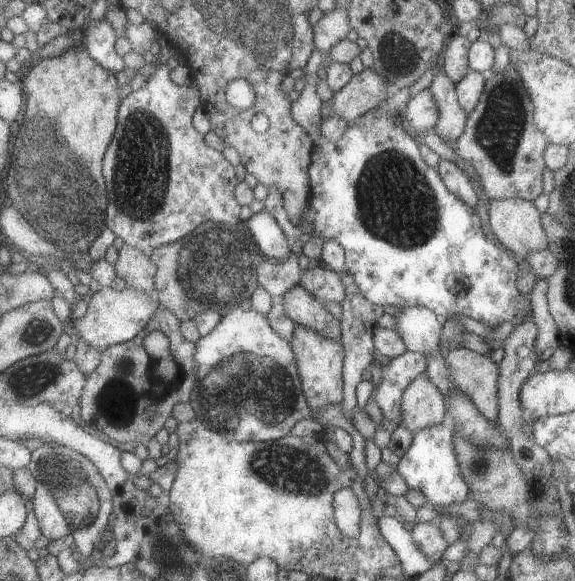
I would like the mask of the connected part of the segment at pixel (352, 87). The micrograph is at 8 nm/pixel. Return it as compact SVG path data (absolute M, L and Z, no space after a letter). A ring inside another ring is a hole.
M368 68L353 73L348 83L333 93L332 99L322 101L319 124L328 115L338 115L342 121L350 124L368 109L381 106L387 96L386 81L380 79L374 71Z

